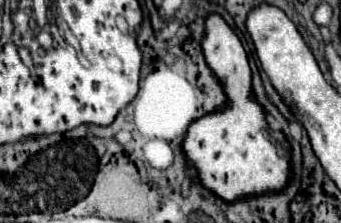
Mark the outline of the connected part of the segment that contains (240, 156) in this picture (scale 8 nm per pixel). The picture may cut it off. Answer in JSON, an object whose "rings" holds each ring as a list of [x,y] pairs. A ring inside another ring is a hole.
{"rings":[[[207,17],[207,33],[203,37],[207,65],[225,85],[225,111],[209,113],[191,123],[183,141],[183,151],[199,173],[201,185],[225,201],[235,201],[241,193],[265,193],[265,189],[283,189],[289,177],[289,157],[279,155],[279,143],[267,129],[265,113],[253,97],[249,97],[251,69],[245,49],[235,31],[219,17]]]}

